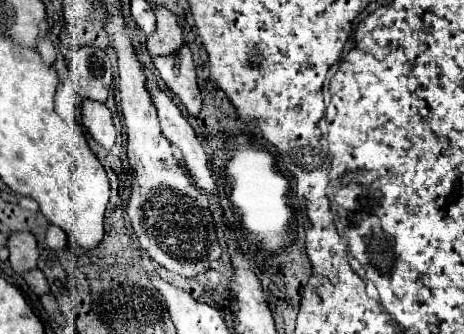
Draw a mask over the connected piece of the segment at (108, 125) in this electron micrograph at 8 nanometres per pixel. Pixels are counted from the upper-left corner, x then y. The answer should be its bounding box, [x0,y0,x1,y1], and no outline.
[82,99,116,149]

